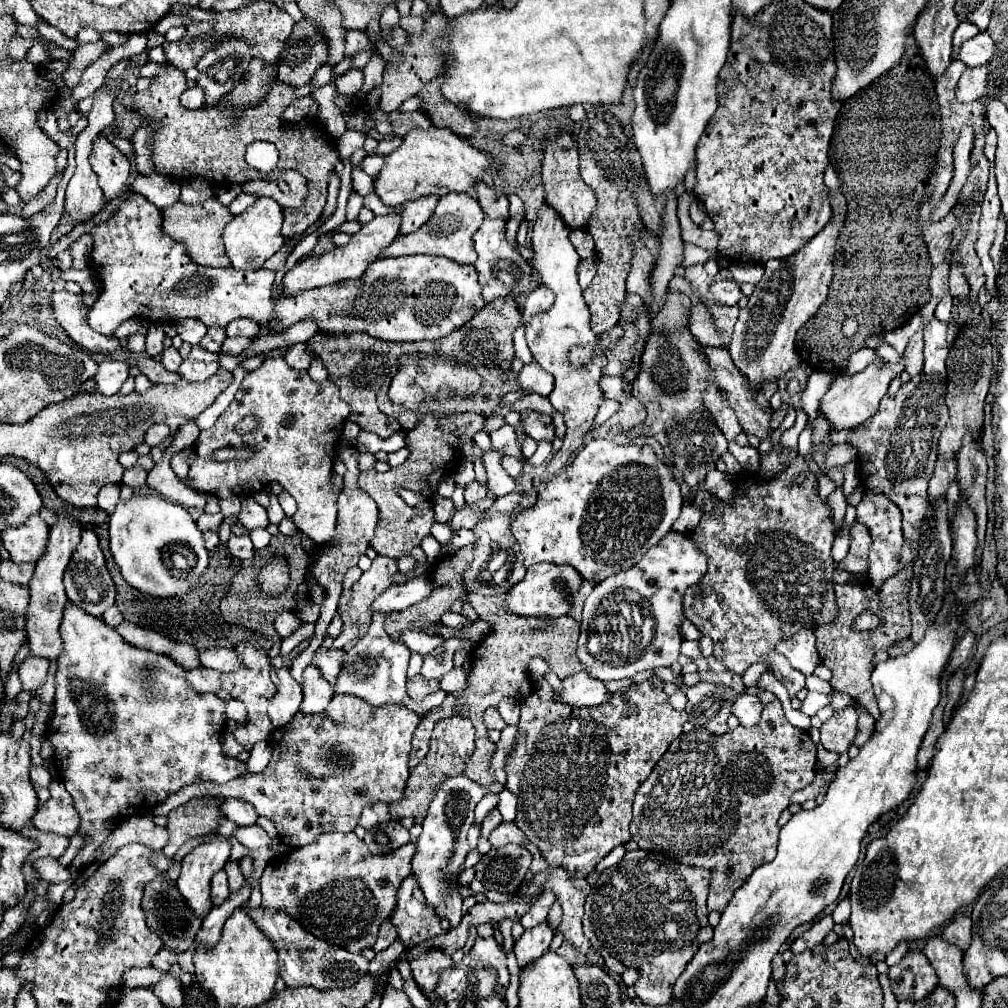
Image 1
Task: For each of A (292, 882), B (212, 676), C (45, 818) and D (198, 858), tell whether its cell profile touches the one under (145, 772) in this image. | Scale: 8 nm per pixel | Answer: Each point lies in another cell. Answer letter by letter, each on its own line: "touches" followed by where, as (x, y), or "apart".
A: apart
B: touches (192, 687)
C: touches (72, 803)
D: apart

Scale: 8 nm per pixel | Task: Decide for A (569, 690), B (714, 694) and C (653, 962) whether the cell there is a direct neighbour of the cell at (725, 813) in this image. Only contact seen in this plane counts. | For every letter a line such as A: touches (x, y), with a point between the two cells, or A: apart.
A: apart
B: touches (711, 732)
C: touches (686, 864)

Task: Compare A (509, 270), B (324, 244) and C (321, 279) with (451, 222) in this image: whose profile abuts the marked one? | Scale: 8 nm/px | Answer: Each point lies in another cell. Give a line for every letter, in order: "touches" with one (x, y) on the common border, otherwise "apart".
A: touches (473, 241)
B: apart
C: touches (386, 247)

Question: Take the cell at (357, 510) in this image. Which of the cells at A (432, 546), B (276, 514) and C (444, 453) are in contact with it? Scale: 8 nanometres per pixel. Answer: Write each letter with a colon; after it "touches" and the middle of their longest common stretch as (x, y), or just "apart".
A: apart
B: apart
C: touches (376, 506)

